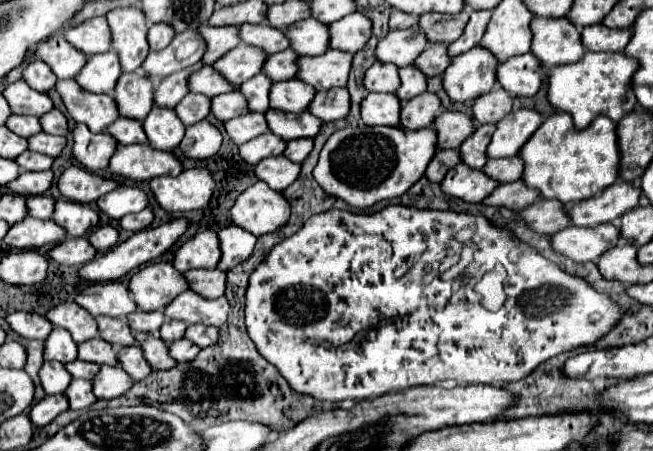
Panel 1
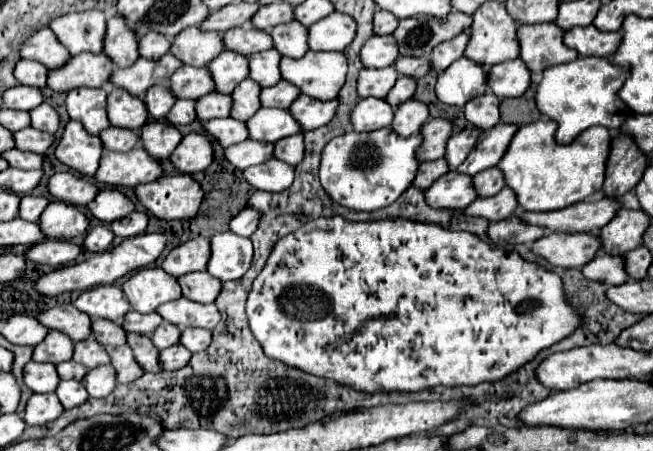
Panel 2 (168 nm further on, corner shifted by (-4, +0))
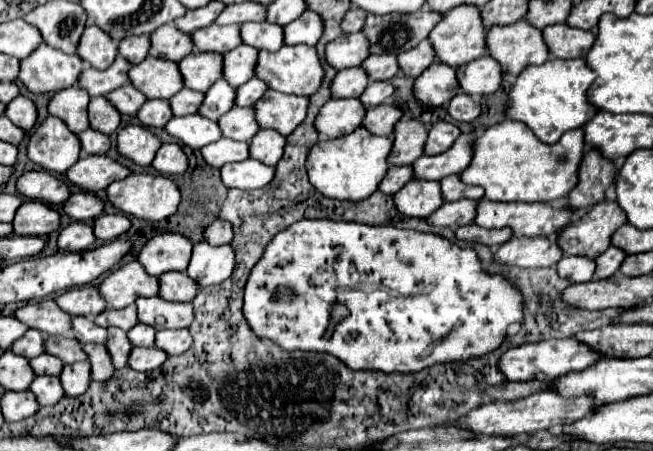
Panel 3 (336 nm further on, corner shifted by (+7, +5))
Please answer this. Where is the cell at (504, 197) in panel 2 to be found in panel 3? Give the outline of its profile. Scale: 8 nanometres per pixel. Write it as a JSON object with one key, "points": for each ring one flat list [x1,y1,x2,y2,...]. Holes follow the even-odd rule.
{"points":[[461,199,461,201,453,201,453,203,443,203,427,221,431,225,437,225,437,227,443,227,443,225,461,227,465,223,475,221,477,205,479,205,479,201,473,201,473,199]]}

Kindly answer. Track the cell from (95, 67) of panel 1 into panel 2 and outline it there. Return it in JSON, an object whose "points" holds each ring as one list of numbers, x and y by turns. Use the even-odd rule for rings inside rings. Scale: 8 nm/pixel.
{"points":[[78,54,64,66,48,70,48,88,54,92,68,92,80,86,100,88,112,74,112,62,104,54]]}

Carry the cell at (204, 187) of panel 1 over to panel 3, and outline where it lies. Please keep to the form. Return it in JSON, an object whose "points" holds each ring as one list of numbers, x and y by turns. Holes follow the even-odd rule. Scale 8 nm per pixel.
{"points":[[133,173,127,179,115,181,113,185,107,187,109,201,123,213,135,215,145,221,163,221,165,217,171,217,177,211,177,205,181,201,179,187,175,185,173,179,165,175,151,175,151,173]]}

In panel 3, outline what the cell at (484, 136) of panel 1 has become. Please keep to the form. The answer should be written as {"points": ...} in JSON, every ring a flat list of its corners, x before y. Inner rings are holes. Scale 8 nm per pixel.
{"points":[[445,121,435,123,431,127,427,143,425,143,425,155,441,155,441,153,445,153,459,135,461,135,461,131,459,131,457,125,445,123]]}

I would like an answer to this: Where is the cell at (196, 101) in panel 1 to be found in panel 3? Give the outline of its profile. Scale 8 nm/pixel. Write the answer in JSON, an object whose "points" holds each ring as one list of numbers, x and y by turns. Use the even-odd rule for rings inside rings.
{"points":[[151,99,141,107,141,113,137,113,137,117,145,127,165,127,173,113,169,109,169,101]]}

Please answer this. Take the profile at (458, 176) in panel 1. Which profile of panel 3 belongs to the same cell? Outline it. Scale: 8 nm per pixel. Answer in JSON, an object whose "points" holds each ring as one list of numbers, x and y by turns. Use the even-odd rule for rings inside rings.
{"points":[[411,179,399,193,395,193,395,205,407,217,429,217,443,203,441,183,437,181]]}

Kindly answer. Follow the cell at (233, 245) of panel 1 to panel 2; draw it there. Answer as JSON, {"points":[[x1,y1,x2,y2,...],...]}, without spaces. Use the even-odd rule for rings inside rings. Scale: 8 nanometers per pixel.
{"points":[[232,232,216,234,210,240,210,260,206,272,220,282,242,278,252,262,252,242,250,238,236,236]]}

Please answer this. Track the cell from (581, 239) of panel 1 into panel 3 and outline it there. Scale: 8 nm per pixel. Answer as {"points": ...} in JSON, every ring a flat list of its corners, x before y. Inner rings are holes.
{"points":[[511,237,495,253,497,263,517,267,553,267,561,257,561,247,547,237]]}

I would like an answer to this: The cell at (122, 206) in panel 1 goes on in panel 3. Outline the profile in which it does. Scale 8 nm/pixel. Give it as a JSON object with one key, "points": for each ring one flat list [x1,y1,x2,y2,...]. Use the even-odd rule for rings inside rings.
{"points":[[77,191,69,197,65,203,63,211,73,219,73,221,87,221,87,219,97,219,103,213,103,201,95,193,87,191]]}

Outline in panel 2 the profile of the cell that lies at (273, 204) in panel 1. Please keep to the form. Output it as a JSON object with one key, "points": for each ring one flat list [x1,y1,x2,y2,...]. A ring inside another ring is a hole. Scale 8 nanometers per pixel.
{"points":[[242,210,236,218,232,218,230,222,230,232,238,234,238,236,244,236,244,238,250,238,258,226,258,220,260,220,260,214,256,210]]}

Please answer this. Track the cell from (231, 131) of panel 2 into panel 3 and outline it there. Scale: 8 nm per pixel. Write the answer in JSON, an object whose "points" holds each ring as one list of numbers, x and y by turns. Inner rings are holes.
{"points":[[199,113,195,115,185,115,185,117,173,117,165,129,179,139,183,145,191,149,201,149,203,145,215,143,217,139,223,137,217,121,211,121]]}

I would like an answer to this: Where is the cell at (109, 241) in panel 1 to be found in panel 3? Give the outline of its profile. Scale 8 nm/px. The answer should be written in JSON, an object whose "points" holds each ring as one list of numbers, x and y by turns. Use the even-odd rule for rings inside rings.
{"points":[[73,221,69,227,61,229,57,243,63,251,85,251,85,249,91,249,95,241,97,241,97,237,89,223]]}

